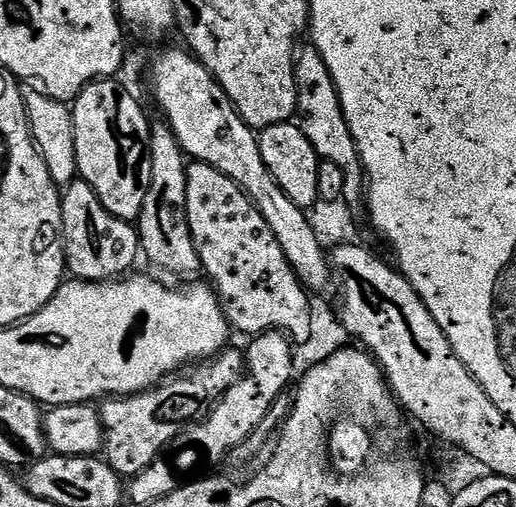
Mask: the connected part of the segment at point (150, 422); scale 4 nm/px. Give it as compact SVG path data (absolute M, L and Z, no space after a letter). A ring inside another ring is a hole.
M242 348L224 349L218 354L218 361L220 366L199 363L194 368L184 368L181 375L156 388L129 397L108 397L98 406L103 424L103 453L113 471L123 479L143 473L164 452L163 445L174 442L184 429L211 412L215 402L245 373Z

